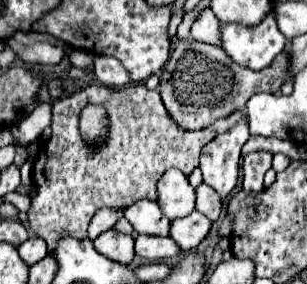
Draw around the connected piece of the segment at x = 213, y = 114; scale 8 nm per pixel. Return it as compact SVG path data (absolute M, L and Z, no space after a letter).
M179 41L173 45L165 63L159 93L177 125L193 131L209 127L215 119L227 117L233 111L243 111L249 97L255 93L277 93L285 81L285 75L289 75L287 49L281 51L271 67L263 71L249 71L233 63L233 59L229 59L221 47L199 41Z

